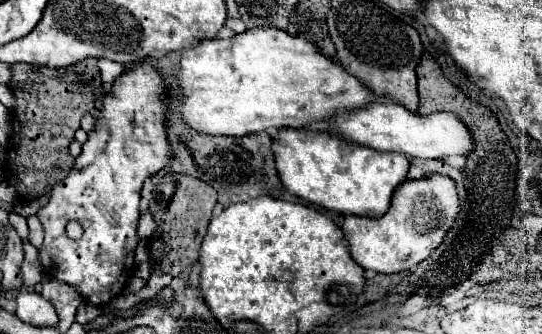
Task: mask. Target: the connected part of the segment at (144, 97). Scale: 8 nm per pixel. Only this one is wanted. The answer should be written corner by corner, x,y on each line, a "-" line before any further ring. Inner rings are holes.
141,63
137,67
125,69
111,83
111,91
101,97
103,107
99,111
99,117
95,117
95,129
87,133
89,137
83,143
83,151
75,159
71,173
53,187
47,205
37,211
37,217
45,231
45,241
39,249
45,273
75,287
81,293
81,297
91,305
109,303
109,299
113,299
127,287
133,275
139,199
143,183
145,179
165,169
173,159
165,131
165,119
169,111
167,99
169,99
169,85
165,83
165,77
157,67
153,67
151,63
-
69,221
79,221
79,225
83,227
83,237
79,241
71,241
67,237
65,225

